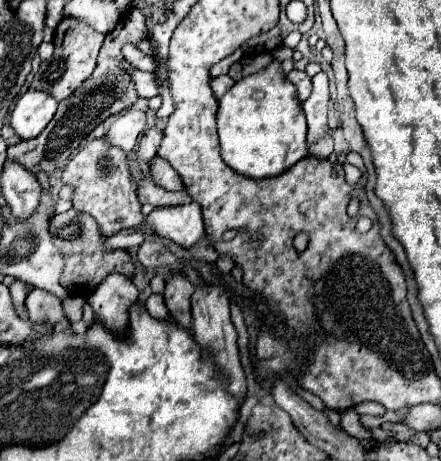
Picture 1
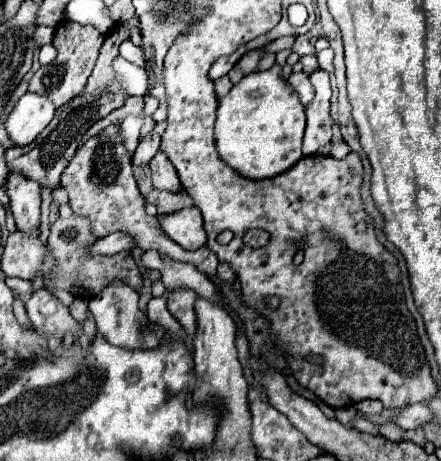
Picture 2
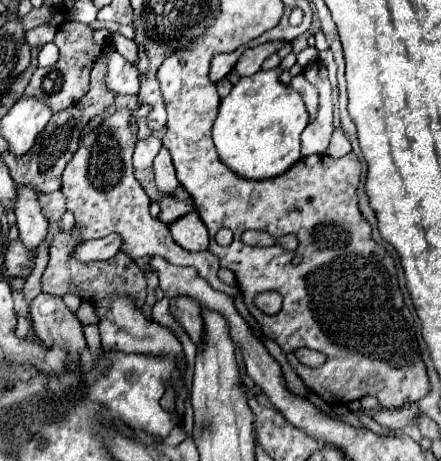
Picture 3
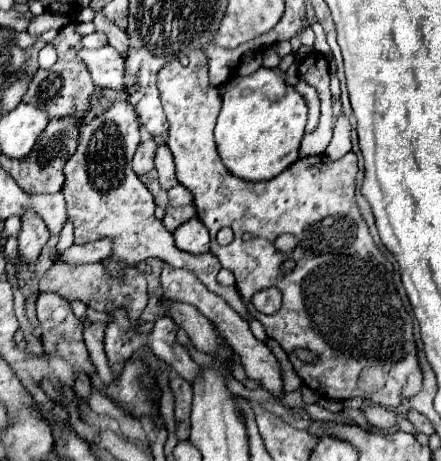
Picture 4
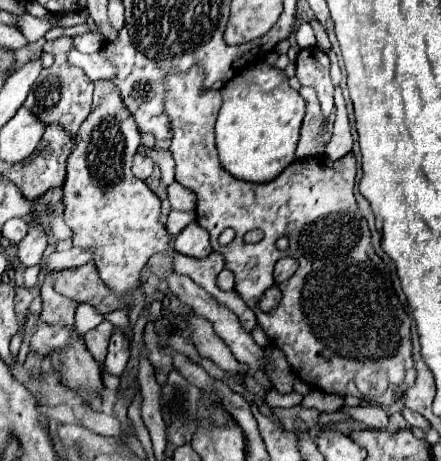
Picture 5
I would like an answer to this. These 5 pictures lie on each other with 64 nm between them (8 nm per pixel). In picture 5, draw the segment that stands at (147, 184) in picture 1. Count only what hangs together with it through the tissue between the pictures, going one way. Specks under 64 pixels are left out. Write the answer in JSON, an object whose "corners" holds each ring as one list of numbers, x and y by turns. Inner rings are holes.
{"corners":[[170,210,168,220,166,220,166,230,176,236,184,226,188,226,192,220,196,220,196,214,190,212,180,212,180,210]]}

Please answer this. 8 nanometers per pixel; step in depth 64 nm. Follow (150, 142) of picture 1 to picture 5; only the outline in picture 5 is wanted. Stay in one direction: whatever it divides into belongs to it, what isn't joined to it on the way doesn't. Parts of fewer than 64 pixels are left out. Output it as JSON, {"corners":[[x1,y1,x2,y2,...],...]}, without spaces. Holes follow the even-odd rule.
{"corners":[[136,152,132,172,134,172,134,174,140,178,140,180,146,180,146,178,152,174,152,170,154,170,154,162,152,162,152,160,150,160,146,154]]}

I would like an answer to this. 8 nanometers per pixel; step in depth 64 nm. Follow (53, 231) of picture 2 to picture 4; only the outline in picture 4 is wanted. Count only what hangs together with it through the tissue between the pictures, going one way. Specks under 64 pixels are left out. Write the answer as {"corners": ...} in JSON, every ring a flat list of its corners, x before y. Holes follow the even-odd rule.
{"corners":[[58,258,52,262,50,270,40,278,38,284,40,292,56,292,66,300,82,300,86,306,102,312,110,312,118,306,128,310,130,320,140,318,140,312,146,308,148,296,146,296,146,278,144,274,136,268,124,268,124,276,116,278,106,272,104,264,82,264,82,266,72,266,72,264,62,264]]}

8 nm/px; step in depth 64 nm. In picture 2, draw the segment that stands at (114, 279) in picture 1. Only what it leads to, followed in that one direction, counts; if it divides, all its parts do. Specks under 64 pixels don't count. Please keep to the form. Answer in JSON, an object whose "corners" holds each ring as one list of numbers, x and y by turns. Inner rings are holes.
{"corners":[[114,280,98,296,94,296,88,302,88,308,90,308,90,312,96,318,98,332,104,334,104,338,110,344,122,346,122,348,154,348,154,346,160,344,158,340,162,338,162,334,160,334,160,330,164,330,162,326,158,326,154,334,148,334,146,338,142,338,142,328,140,326,146,324,148,318,138,310,138,292,134,288,130,288,128,284,122,284,120,280]]}

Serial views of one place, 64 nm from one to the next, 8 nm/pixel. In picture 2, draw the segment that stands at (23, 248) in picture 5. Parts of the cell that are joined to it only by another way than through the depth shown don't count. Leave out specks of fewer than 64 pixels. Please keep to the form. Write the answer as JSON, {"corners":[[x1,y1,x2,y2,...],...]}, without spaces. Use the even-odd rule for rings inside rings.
{"corners":[[10,172,4,184,10,198,10,210,16,226,22,232,32,232,40,226,40,184,24,178,18,172]]}

